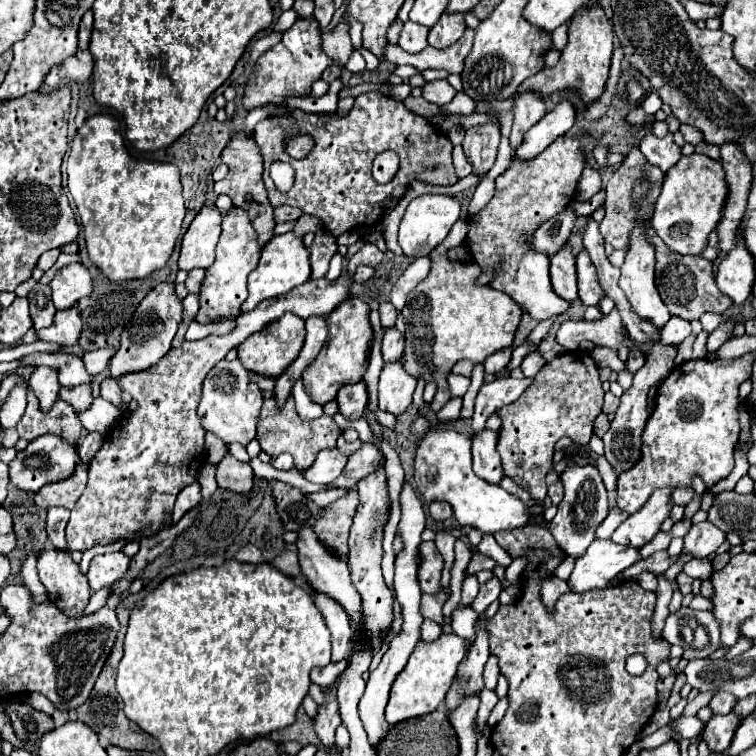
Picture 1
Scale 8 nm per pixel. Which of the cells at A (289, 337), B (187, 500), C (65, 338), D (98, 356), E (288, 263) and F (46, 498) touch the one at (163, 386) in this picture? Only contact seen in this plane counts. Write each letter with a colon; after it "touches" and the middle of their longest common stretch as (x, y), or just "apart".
A: touches (271, 323)
B: touches (176, 498)
C: apart
D: apart
E: touches (275, 297)
F: touches (84, 489)

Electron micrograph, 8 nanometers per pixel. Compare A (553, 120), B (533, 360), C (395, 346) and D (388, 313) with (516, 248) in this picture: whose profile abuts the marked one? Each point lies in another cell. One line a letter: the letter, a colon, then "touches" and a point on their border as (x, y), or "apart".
A: touches (542, 150)
B: apart
C: apart
D: apart

